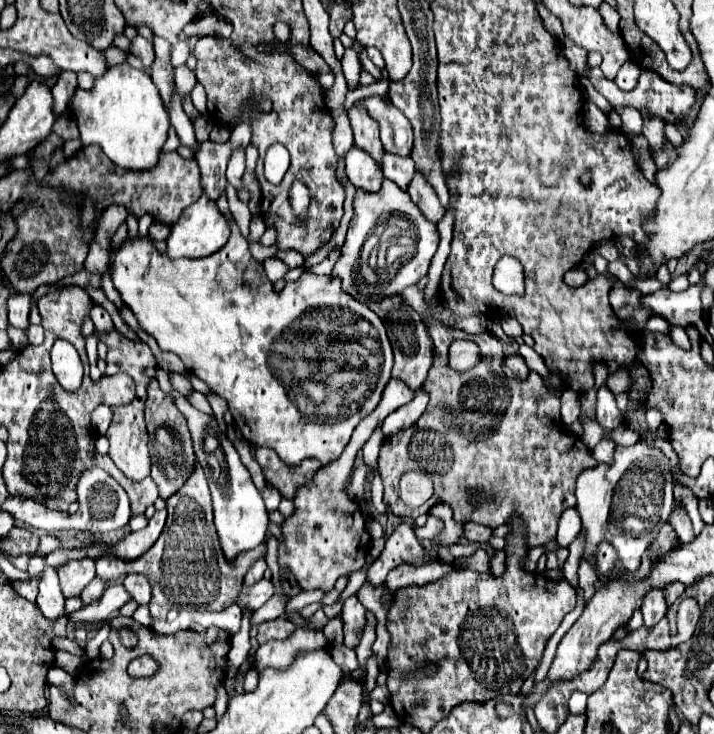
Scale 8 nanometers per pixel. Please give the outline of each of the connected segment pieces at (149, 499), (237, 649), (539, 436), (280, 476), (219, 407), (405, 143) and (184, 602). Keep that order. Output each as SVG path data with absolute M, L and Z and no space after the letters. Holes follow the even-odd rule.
M104 456L104 468L108 474L114 476L114 480L126 490L128 498L130 498L130 506L132 506L132 514L144 514L148 506L152 506L158 498L158 488L154 484L152 478L146 478L142 482L132 482L128 480L112 462L108 456Z
M244 610L242 614L242 628L236 636L232 636L232 650L228 652L228 674L226 678L234 678L240 670L240 666L244 664L246 656L248 656L248 650L250 650L250 644L248 644L248 632L250 632L250 616L252 612L250 610Z
M430 320L428 332L434 340L434 364L428 372L428 378L424 382L424 390L430 396L428 408L418 418L416 424L412 424L406 430L400 430L398 434L386 436L382 448L380 448L380 476L384 482L384 504L390 508L392 514L400 518L412 518L412 514L428 512L434 504L448 504L454 510L456 520L472 520L478 524L486 524L490 528L498 528L506 522L510 522L512 516L520 516L526 524L526 544L530 548L536 548L540 544L546 544L556 538L558 520L566 508L576 506L576 478L582 470L598 466L598 462L592 458L586 444L574 436L568 434L568 428L562 428L560 418L560 400L544 388L540 376L536 372L530 372L528 380L510 380L502 370L502 344L496 336L490 332L482 332L478 336L468 336L454 332L446 328L444 324ZM464 338L480 344L482 360L466 372L456 372L448 364L448 348L452 340ZM410 470L422 470L432 476L434 482L434 494L432 498L418 510L410 510L404 506L404 502L398 496L398 482L402 474ZM478 488L484 496L490 496L490 502L482 502L484 506L472 508L466 490Z
M256 448L256 462L264 470L264 478L272 484L284 498L292 500L296 488L310 482L312 476L320 470L320 460L304 460L298 466L288 466L280 460L280 456L270 448Z
M209 394L206 398L216 416L220 432L226 432L226 424L224 424L223 416L229 409L227 402L217 394Z
M380 96L362 98L362 104L364 104L364 110L372 112L374 118L378 120L384 150L396 156L410 156L414 136L412 136L412 126L408 118L404 118L400 110L384 102Z
M196 462L196 470L192 472L192 478L188 478L186 486L182 486L176 494L172 494L168 500L168 520L166 528L162 530L156 544L142 554L140 558L132 562L124 562L120 558L104 556L96 560L96 574L102 580L112 580L118 572L118 578L126 576L128 572L144 574L152 584L152 602L150 602L150 614L154 620L164 620L166 612L170 608L180 610L196 610L196 612L218 612L226 606L232 606L232 602L238 596L238 590L242 588L242 580L246 570L254 564L256 558L260 558L266 552L266 544L260 544L254 550L248 550L236 558L236 566L230 566L228 560L224 560L216 526L212 522L212 500L208 482L204 478L202 466ZM180 560L194 560L194 582L192 582L192 568L180 564Z

